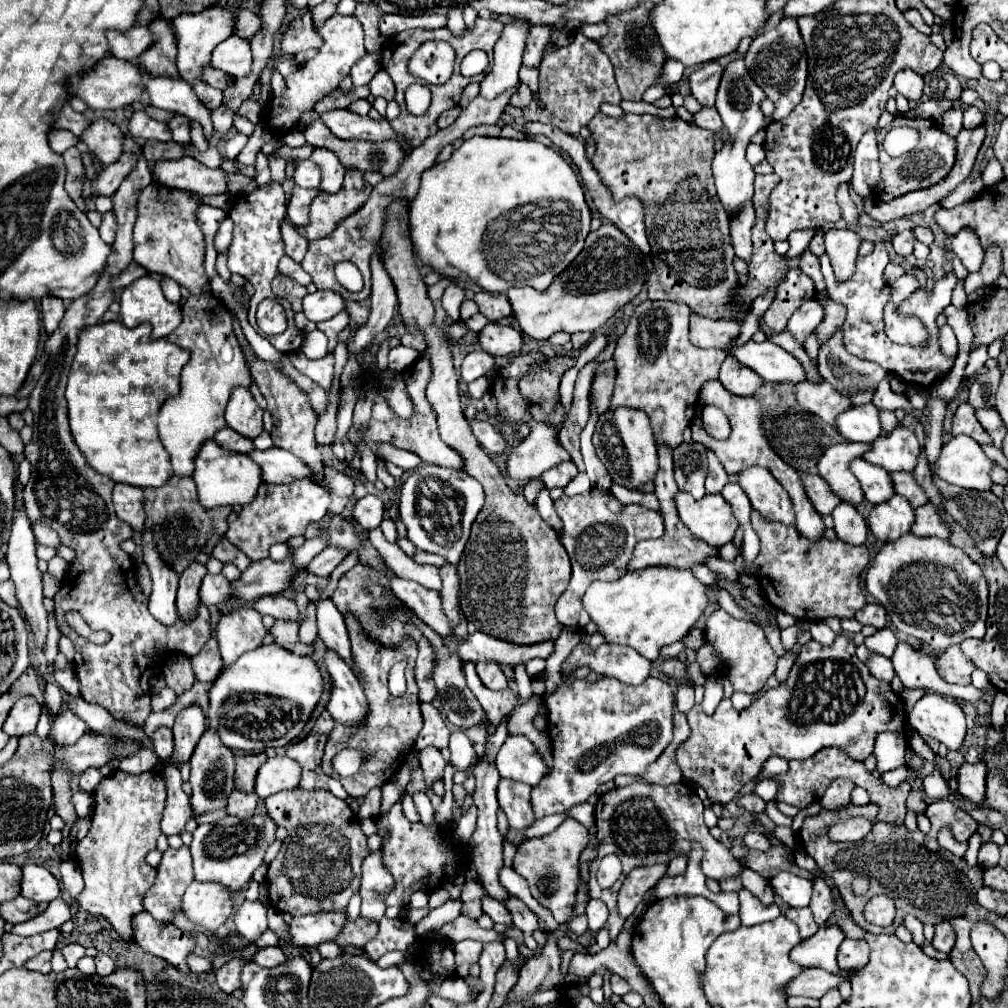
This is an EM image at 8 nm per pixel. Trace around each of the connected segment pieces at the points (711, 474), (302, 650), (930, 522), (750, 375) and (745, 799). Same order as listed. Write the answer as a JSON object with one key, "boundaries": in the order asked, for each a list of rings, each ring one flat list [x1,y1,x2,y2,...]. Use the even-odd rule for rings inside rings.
{"boundaries":[[[708,450,708,478,706,478,706,494,720,494,728,484,728,474,720,466,718,458,712,450]],[[276,620,274,628,270,630,276,638,276,644,280,644,282,648,294,652,294,654,312,654,314,652,314,644,302,644,298,638,298,630,300,630,300,622,286,622,286,620]],[[932,502,916,508,916,522,912,526,912,532,916,536,936,536,942,540,950,538,950,528]],[[728,356,724,360,720,368,720,382,728,392,736,396,752,396,764,384,764,380,756,376,756,372,744,368,734,356]],[[755,793,741,797,737,804,752,814,762,813,766,808,766,802]]]}

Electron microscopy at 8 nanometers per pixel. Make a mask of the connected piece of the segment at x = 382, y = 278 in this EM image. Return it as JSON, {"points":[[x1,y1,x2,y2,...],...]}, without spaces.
{"points":[[372,254,370,260,372,270,372,294,370,294,370,318,364,326,360,326,348,342,348,352,360,354,370,342,388,326,390,318,396,312,396,288,392,278,388,276,384,264,380,264,380,256]]}

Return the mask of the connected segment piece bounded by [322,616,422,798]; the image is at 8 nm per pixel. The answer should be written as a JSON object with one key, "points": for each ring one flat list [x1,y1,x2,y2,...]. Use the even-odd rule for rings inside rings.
{"points":[[346,616,346,626,350,632,354,666,356,666,360,678,364,678,364,680,360,680,360,684,364,686,364,692,368,696,370,714,368,714,366,724,362,728,344,728,344,726,336,724,336,728,332,730,332,736,328,738,328,744,326,744,326,752,322,758,322,770,328,776,340,780,344,790,348,792,348,796,364,798,374,786,386,784,390,780,390,776,400,770,400,766,406,762,408,754,414,750,416,736,422,730,418,686,414,680,414,660,416,660,418,648,412,640,404,640,404,644,394,650,384,648,378,642,370,640,362,632,362,628,354,616],[400,660,408,660,408,668,406,668,406,680,408,680,406,692,408,694,404,694,402,698,396,698,388,690,388,672],[344,748,360,748,360,752,364,752,364,764,360,766,360,772,356,772,356,776,350,776,350,778,342,778,342,776,336,776,336,772,332,772,332,760,336,756,336,752,342,752]]}

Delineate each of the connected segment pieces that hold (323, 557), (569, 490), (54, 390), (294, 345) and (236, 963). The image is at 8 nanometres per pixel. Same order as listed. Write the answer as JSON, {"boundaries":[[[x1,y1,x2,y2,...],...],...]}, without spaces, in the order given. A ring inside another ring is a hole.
{"boundaries":[[[326,546,310,564,308,564,308,572,312,570,312,574,316,576,330,576,332,570,348,556,348,552,344,552,344,548,332,548]],[[578,472,578,476,576,476,576,478,574,478,566,488,564,488,564,492,566,492,568,496,572,496,572,494,582,494,591,489,592,486,588,476,586,476,584,472]],[[126,136,124,142,126,152,138,154,138,164,134,172,120,184,120,188,112,194,112,212,116,216,116,242,112,246,112,254,106,260,106,270,100,274,98,284,92,292,72,300,66,308,66,314,58,326,58,330,48,336,46,350,50,354,44,374,40,376,32,396,30,410,34,412,34,436,26,444,24,456,32,464,32,478,24,486,24,506,28,508,28,520,44,522,52,530,58,532,62,544,76,550,76,560,70,564,70,570,62,582,62,588,54,596,54,614,58,620,58,628,64,636,72,641,75,647,74,670,80,682,82,698,90,704,104,706,114,720,126,722,130,726,142,728,146,718,150,716,150,678,160,674,164,662,172,654,194,656,200,648,210,640,210,614,204,604,198,608,198,616,194,622,184,624,178,620,174,626,162,626,148,612,148,598,142,594,142,588,136,580,136,568,132,558,120,548,120,542,132,536,132,528,116,518,112,506,112,488,114,482,108,476,94,472,84,460,82,452,72,440,68,428,68,408,66,408,66,378,76,354,78,334,96,322,102,320,102,314,114,302,114,290,110,280,116,278,128,264,132,262,132,228,136,222,136,204,138,194,144,186,152,182,152,174,148,172,146,158,142,148],[76,611,82,614,86,624,94,630,108,630,110,640,104,645,87,642,79,636,66,622,64,614]],[[288,308,288,330,278,334,278,336,266,336,268,342,278,350,278,352,284,352,284,354,290,354,290,352,296,352,300,350,302,346,302,340,304,340,304,334,298,330,298,326,294,324,294,312,292,308]],[[236,958,236,960,230,960,226,962,220,970,216,970,216,980,218,980,218,986,226,992,226,994,232,994,234,990,240,988,240,970,246,962,242,958]]]}

